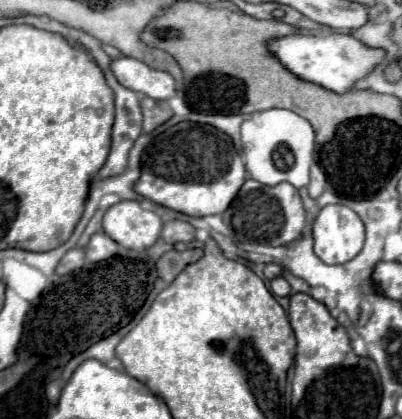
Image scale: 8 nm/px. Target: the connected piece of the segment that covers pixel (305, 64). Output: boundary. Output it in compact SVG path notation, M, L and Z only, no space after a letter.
M336 31L332 35L296 33L270 41L268 49L282 61L284 67L288 67L300 79L318 83L336 93L346 93L348 89L352 89L358 79L368 75L384 59L382 49L370 49L358 39L350 37L346 31Z

